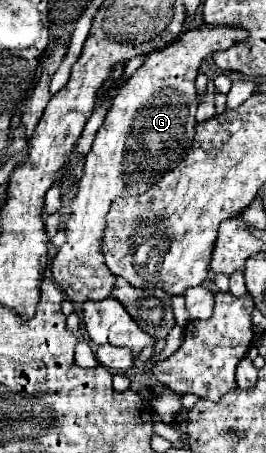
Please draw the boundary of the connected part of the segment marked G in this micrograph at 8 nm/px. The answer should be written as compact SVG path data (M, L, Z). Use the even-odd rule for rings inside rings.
M204 23L196 29L188 29L182 41L148 53L142 67L118 89L106 121L96 133L92 151L86 157L84 175L78 183L80 189L72 201L72 215L66 221L68 241L52 259L52 277L60 283L70 301L102 301L112 293L116 277L104 265L100 249L110 203L116 197L146 193L150 185L156 185L170 169L178 167L178 161L182 161L186 149L190 149L194 141L194 115L198 107L194 81L202 59L244 39L246 31L238 25L220 27ZM108 119L114 119L110 129Z

